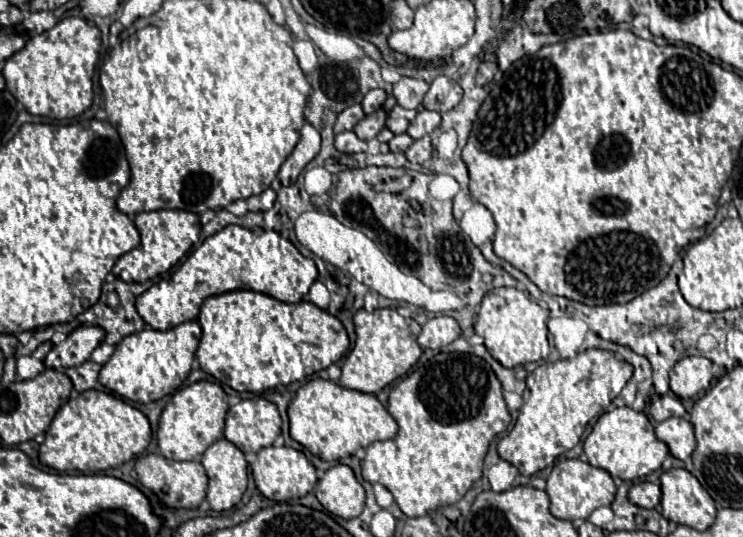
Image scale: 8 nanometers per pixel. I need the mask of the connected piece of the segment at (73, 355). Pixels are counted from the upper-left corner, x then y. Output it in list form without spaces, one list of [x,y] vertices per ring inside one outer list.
[[[78,326],[72,334],[68,334],[68,338],[62,344],[54,346],[54,350],[60,356],[64,368],[80,366],[90,358],[90,354],[102,340],[104,330],[100,330],[98,326]]]

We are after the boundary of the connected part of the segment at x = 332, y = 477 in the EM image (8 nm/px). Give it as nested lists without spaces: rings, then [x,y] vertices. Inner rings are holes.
[[[336,464],[320,478],[316,498],[334,516],[356,518],[364,510],[364,488],[346,464]]]

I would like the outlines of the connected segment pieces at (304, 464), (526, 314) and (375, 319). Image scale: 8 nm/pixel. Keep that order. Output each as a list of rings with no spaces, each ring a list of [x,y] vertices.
[[[274,446],[262,448],[262,450],[256,454],[256,460],[252,462],[252,476],[254,476],[254,482],[256,482],[258,490],[260,490],[266,498],[270,498],[270,500],[274,500],[274,502],[286,502],[286,500],[302,498],[302,496],[306,496],[308,492],[312,492],[312,488],[314,488],[316,482],[318,482],[316,468],[314,468],[312,462],[306,458],[306,454],[300,452],[300,450],[288,448],[288,446],[282,446],[282,448],[274,448]]]
[[[494,288],[490,290],[478,312],[478,320],[474,324],[474,332],[484,338],[484,344],[488,352],[506,368],[524,366],[528,362],[540,362],[546,360],[550,354],[548,346],[548,322],[550,312],[540,306],[532,296],[518,288]]]
[[[364,308],[354,314],[356,344],[342,364],[340,384],[344,388],[360,390],[366,394],[378,394],[384,386],[404,376],[420,358],[422,348],[416,338],[420,334],[420,324],[412,318],[400,316],[394,308],[376,308],[366,312]]]

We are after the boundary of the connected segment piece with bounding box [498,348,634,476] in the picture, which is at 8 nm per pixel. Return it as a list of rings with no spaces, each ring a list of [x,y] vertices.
[[[590,348],[578,352],[574,358],[540,364],[526,378],[524,406],[520,408],[514,428],[498,442],[500,458],[512,462],[524,476],[532,476],[550,466],[560,454],[580,442],[586,424],[610,406],[632,372],[632,364],[622,358],[618,360],[612,352],[602,348]]]

